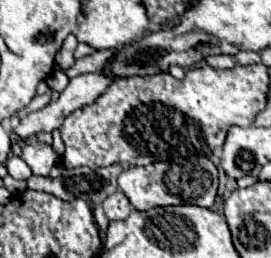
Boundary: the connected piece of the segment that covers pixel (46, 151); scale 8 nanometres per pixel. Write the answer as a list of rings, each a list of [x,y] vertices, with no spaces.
[[[37,140],[25,144],[21,158],[27,162],[33,174],[39,174],[39,176],[49,176],[49,170],[59,162],[59,156],[55,154],[53,146]]]

